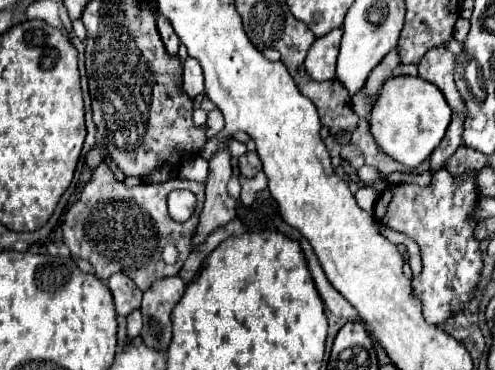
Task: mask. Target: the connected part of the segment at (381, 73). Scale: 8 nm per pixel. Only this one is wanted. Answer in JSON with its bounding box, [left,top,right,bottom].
[364,50,400,98]

